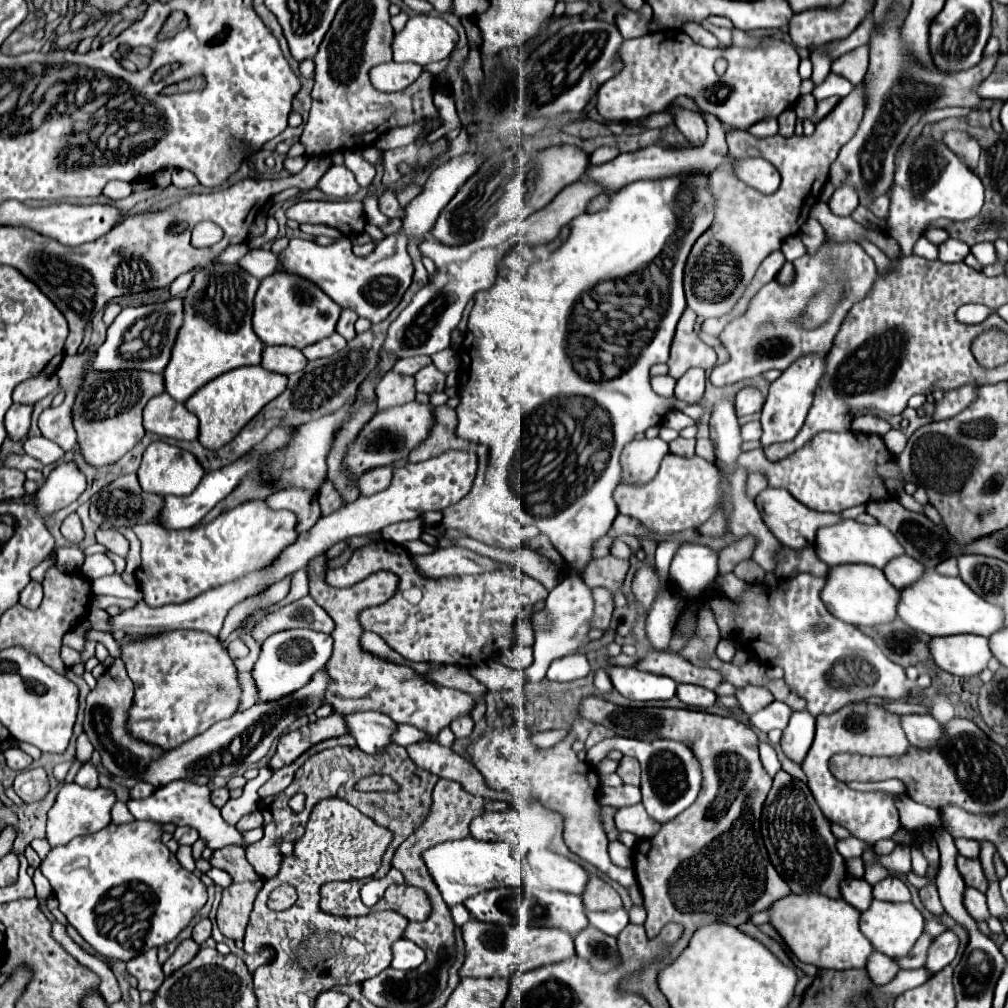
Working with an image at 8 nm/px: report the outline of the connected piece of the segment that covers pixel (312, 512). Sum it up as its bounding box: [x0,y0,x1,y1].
[267,488,319,534]

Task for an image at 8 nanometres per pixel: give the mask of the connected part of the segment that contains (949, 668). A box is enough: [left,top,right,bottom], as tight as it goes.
[929,634,993,676]

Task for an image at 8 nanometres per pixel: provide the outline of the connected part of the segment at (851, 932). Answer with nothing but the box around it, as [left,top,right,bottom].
[769,896,873,970]

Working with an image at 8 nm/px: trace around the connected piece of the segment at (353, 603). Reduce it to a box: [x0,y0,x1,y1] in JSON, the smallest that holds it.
[307,554,475,746]

